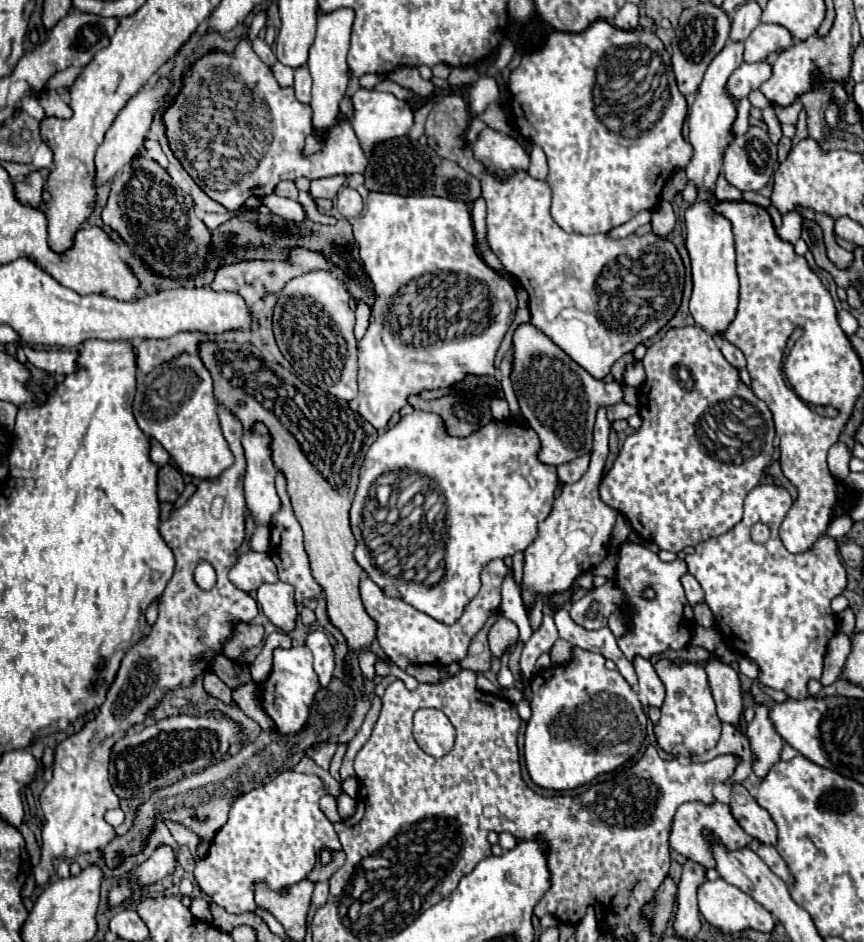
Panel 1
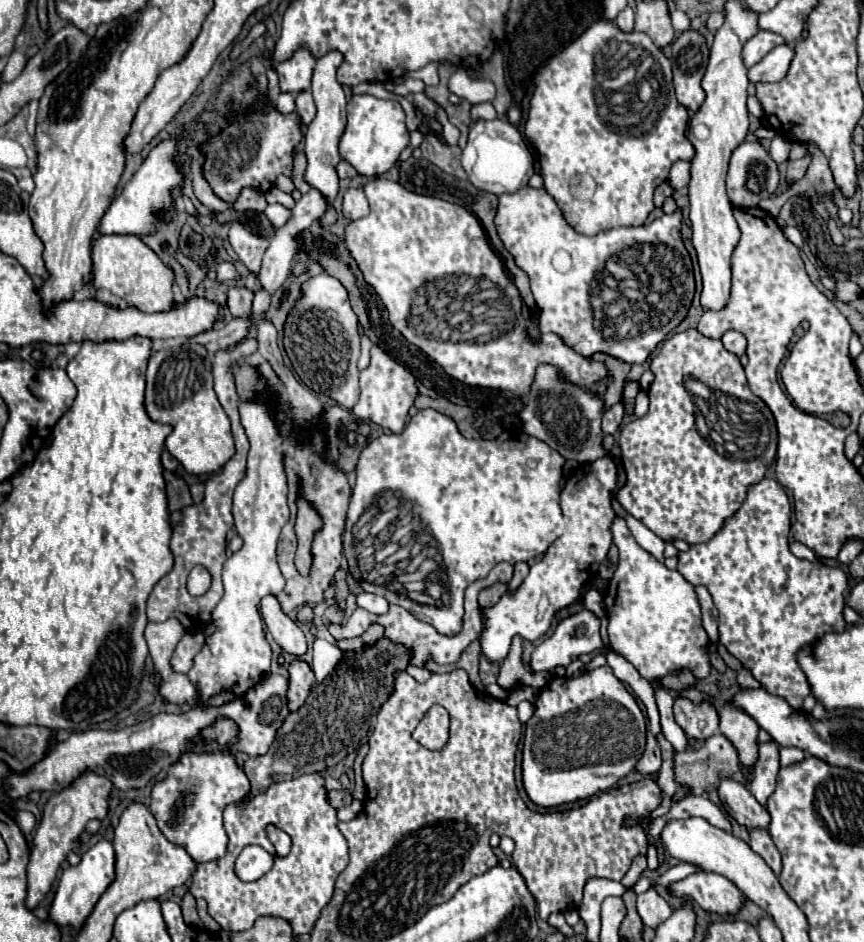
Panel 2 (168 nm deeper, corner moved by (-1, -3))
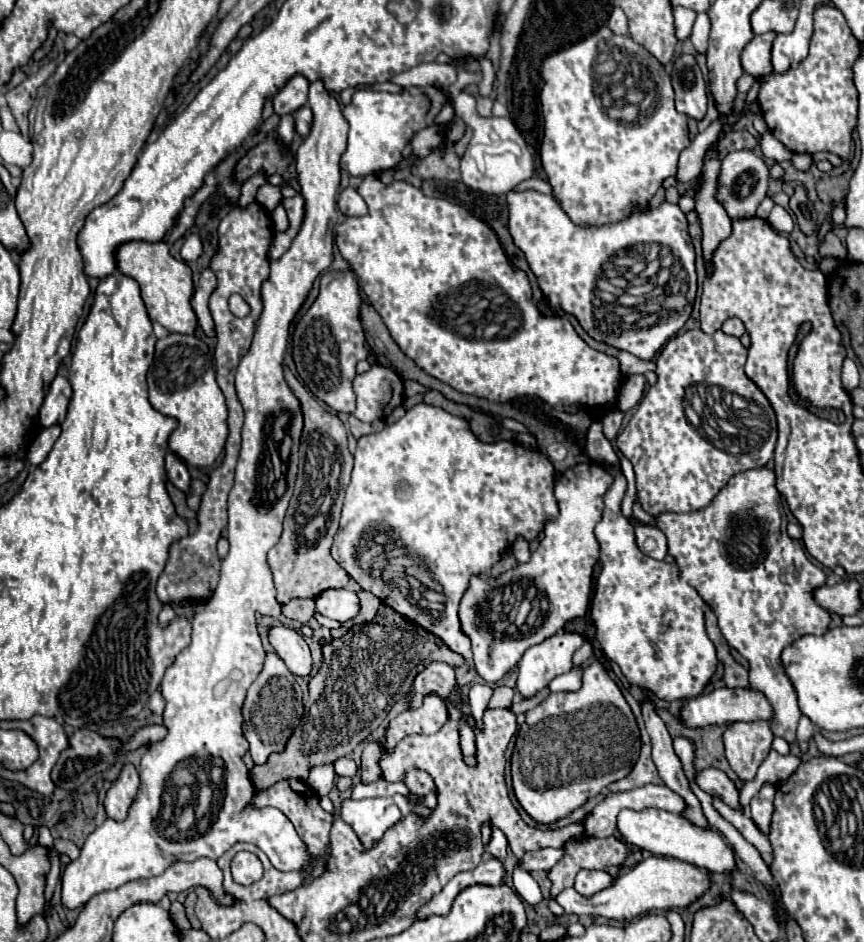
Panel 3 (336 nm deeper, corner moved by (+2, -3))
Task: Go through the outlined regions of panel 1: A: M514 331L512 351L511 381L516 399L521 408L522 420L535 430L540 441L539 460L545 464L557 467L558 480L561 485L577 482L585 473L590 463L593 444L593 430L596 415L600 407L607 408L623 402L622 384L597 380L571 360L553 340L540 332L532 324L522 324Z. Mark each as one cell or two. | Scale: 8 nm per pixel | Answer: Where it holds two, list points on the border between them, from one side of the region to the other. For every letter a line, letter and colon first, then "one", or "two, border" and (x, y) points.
A: two, border (591, 451), (582, 453), (561, 463), (557, 467)

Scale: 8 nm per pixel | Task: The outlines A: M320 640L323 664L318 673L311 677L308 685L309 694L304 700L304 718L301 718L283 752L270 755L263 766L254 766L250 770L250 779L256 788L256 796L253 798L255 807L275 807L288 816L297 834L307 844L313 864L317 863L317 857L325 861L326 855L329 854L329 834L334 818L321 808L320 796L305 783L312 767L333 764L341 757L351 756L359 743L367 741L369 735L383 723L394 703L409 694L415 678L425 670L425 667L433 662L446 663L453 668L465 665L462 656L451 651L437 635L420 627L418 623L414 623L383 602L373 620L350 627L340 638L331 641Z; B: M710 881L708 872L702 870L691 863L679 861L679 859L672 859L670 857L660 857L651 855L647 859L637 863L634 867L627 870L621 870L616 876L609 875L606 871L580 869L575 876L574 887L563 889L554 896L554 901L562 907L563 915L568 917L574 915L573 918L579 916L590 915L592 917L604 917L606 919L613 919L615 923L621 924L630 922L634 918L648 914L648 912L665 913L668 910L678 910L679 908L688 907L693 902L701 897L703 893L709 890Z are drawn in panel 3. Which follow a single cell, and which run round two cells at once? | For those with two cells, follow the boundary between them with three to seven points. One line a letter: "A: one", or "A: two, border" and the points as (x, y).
A: two, border (304, 782), (295, 778), (281, 779), (267, 788), (256, 792)
B: two, border (613, 876), (611, 883), (590, 895), (583, 895), (573, 888)

